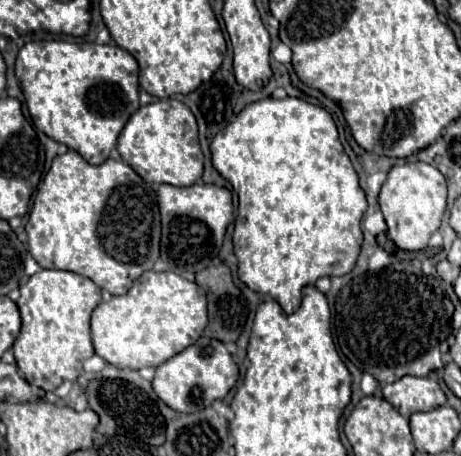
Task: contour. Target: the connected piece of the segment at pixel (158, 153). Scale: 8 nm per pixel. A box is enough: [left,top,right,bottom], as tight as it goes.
[117,99,203,187]

